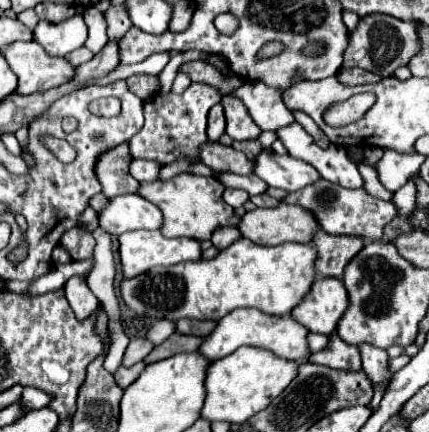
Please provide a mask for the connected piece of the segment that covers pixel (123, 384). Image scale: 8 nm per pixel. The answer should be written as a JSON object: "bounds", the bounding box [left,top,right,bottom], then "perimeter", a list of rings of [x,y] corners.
{"bounds":[113,363,145,389],"perimeter":[[[137,363],[137,365],[133,365],[133,367],[119,367],[113,377],[115,377],[115,381],[117,381],[117,385],[119,385],[121,389],[127,389],[127,387],[141,375],[143,369],[145,369],[145,363]]]}

